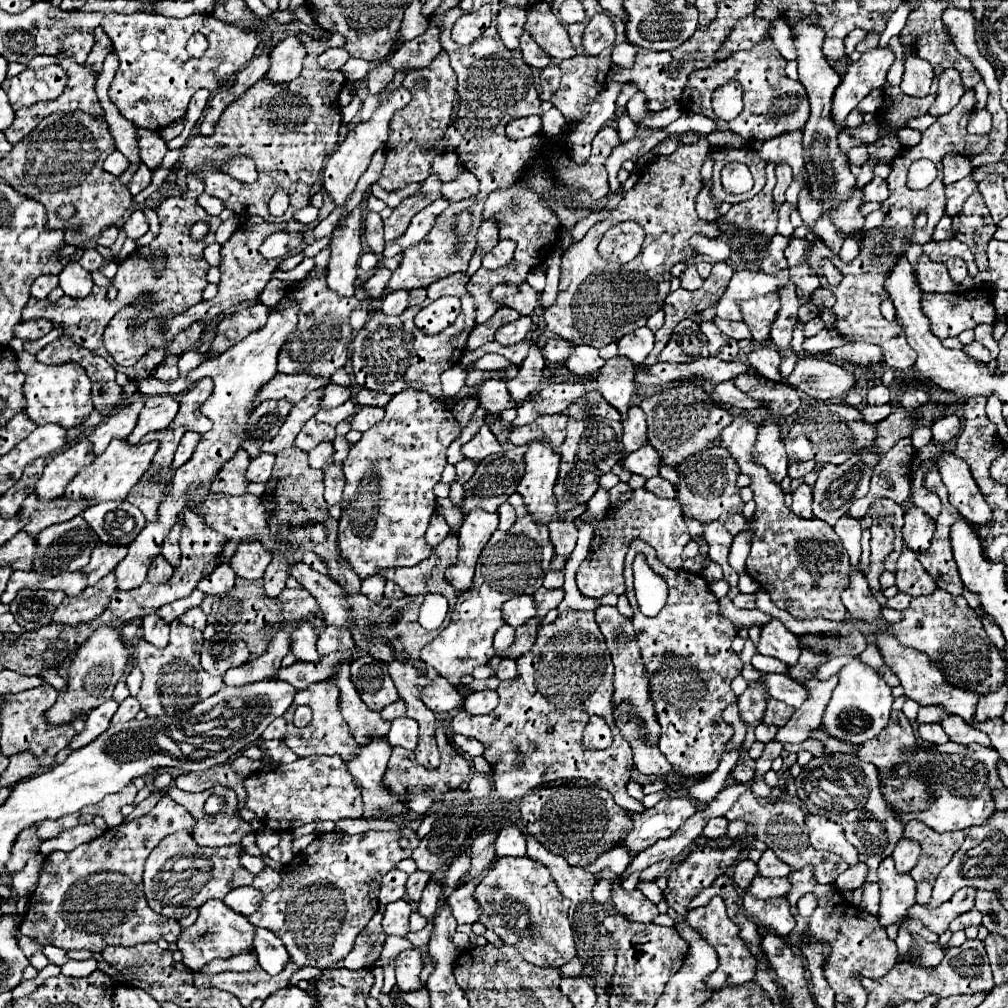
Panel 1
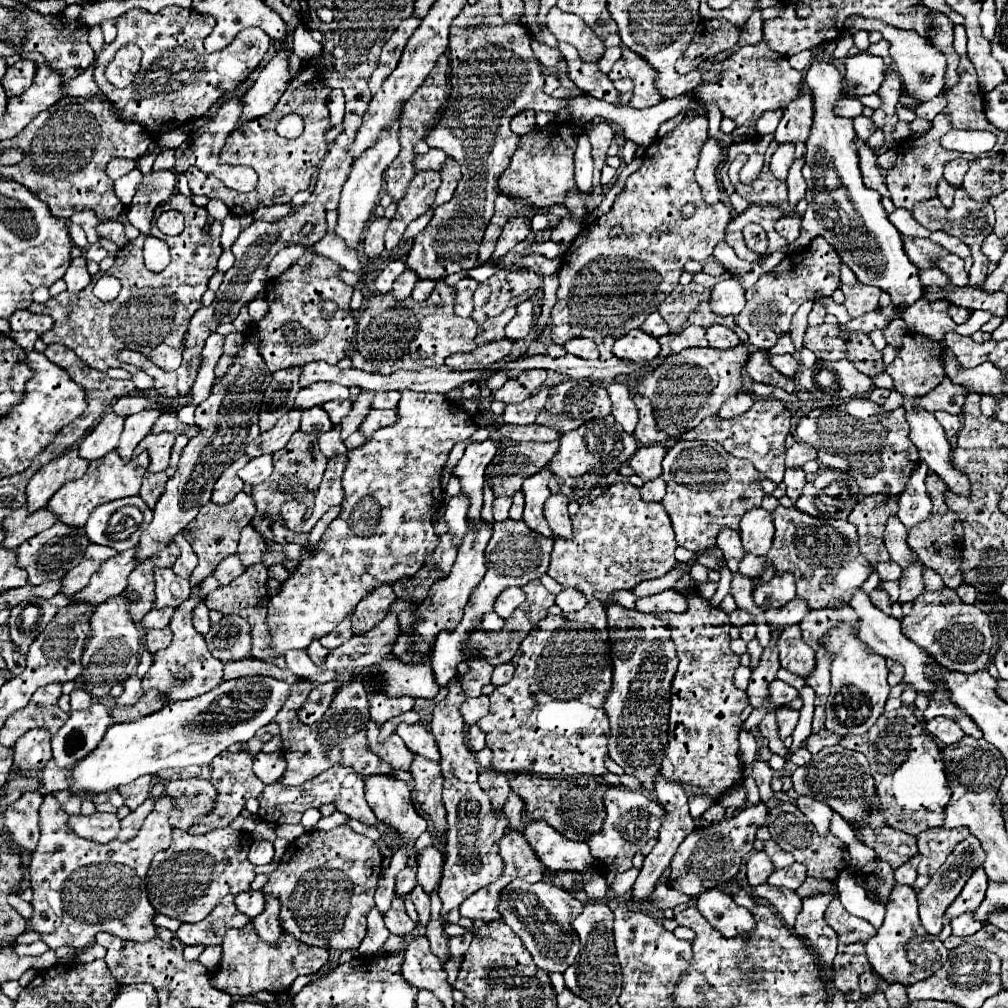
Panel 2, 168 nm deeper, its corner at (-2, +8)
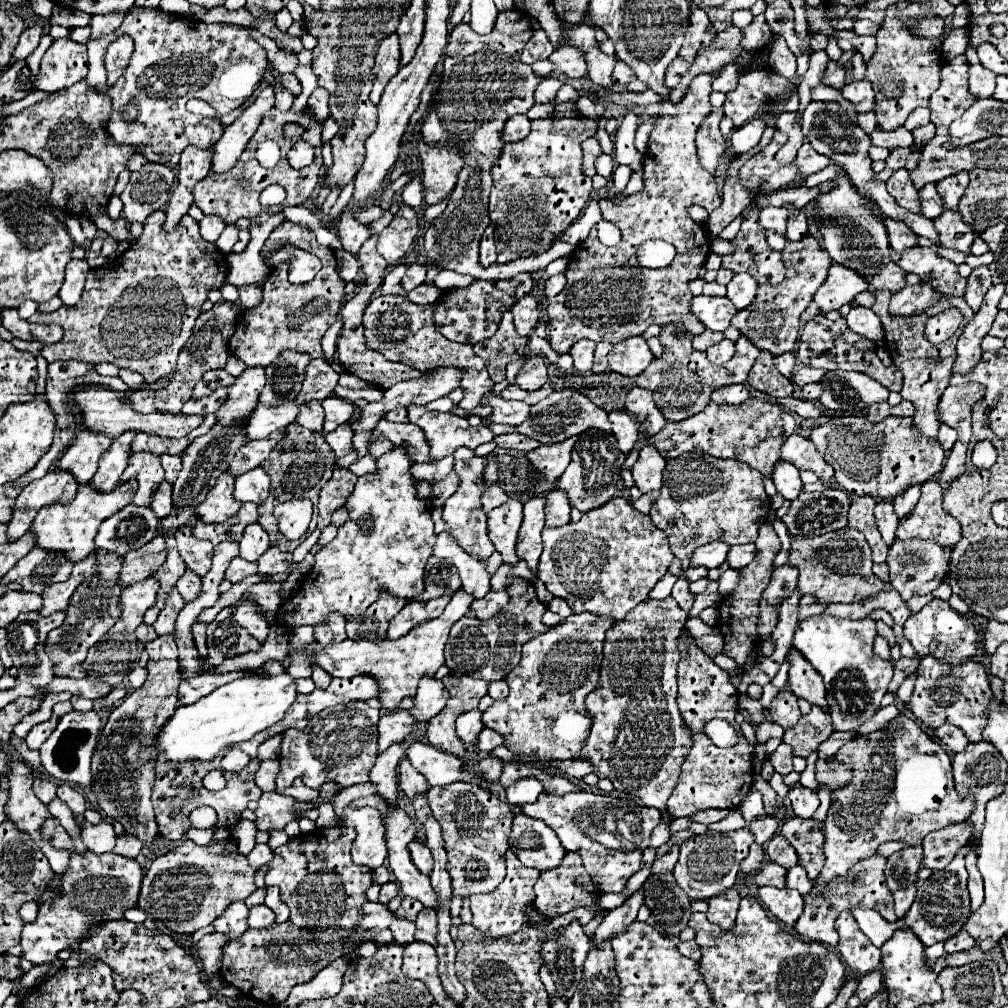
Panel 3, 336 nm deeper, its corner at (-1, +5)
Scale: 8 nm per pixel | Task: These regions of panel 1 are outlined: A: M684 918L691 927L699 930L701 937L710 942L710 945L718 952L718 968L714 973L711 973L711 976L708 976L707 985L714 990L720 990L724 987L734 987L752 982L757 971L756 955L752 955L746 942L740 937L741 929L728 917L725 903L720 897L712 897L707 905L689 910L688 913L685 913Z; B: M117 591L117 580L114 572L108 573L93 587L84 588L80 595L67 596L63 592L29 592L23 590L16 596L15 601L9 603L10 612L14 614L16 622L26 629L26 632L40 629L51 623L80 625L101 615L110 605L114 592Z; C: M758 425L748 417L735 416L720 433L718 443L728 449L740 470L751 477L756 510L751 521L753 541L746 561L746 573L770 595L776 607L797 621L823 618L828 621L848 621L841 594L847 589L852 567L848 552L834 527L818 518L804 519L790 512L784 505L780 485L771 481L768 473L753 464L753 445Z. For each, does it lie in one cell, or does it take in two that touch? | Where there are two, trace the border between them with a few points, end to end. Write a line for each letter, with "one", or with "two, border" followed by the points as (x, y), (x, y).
A: one
B: two, border (67, 596), (55, 608), (52, 622)
C: one

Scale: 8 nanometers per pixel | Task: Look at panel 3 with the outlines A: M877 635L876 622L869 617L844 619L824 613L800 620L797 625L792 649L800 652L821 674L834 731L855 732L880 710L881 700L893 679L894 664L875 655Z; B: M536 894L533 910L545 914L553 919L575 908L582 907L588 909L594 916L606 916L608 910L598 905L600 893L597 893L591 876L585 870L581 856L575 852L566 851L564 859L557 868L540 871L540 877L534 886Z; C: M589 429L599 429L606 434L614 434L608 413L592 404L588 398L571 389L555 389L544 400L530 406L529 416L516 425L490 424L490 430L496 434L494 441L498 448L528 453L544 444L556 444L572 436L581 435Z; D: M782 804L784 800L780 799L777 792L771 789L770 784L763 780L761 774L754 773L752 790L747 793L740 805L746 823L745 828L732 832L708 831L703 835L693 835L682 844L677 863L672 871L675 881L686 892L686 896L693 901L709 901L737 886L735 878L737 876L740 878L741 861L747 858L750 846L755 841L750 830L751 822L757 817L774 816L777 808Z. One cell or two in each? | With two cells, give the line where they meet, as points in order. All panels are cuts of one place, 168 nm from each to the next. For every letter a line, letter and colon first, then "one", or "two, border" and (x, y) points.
A: one
B: one
C: two, border (496, 435), (518, 432), (535, 439), (540, 444)
D: two, border (752, 787), (760, 793), (763, 809), (766, 814)

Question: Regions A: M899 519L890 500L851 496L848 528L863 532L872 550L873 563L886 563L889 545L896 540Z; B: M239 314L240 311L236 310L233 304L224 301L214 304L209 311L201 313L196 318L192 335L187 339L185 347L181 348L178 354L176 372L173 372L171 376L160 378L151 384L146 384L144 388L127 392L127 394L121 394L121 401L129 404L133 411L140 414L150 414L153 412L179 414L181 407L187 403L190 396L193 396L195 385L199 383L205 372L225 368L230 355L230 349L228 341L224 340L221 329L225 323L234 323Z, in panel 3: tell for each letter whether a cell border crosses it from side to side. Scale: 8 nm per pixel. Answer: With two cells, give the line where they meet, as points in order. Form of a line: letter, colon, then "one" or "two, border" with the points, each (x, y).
A: two, border (877, 500), (873, 508), (874, 520), (877, 531), (888, 545)
B: one

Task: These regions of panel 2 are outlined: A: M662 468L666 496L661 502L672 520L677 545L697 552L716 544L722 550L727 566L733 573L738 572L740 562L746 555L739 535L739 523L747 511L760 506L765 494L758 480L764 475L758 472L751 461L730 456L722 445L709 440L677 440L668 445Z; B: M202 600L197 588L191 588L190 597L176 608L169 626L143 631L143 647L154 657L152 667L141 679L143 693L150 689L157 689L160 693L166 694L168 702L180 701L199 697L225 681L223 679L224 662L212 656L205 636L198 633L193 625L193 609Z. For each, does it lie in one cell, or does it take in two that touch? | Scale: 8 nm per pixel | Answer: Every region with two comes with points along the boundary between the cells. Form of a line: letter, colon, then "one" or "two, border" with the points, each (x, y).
A: two, border (738, 531), (733, 528), (722, 527), (715, 536), (716, 543)
B: two, border (169, 626), (172, 633), (171, 640), (166, 646), (158, 649), (153, 654)

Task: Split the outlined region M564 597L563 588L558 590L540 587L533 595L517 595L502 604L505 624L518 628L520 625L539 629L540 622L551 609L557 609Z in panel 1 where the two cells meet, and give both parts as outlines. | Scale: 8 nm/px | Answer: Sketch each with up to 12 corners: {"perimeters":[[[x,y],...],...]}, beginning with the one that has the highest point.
{"perimeters":[[[540,587],[532,595],[536,614],[526,621],[539,629],[551,609],[557,609],[564,597],[558,590]],[[532,595],[502,604],[505,624],[518,628],[536,614]]]}

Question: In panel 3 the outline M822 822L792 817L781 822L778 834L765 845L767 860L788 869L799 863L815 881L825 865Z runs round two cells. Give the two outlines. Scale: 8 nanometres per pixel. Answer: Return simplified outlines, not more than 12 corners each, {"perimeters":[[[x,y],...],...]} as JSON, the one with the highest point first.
{"perimeters":[[[792,817],[779,835],[793,846],[808,878],[825,865],[818,820]],[[779,833],[766,843],[767,860],[788,869],[798,864],[793,846]]]}

